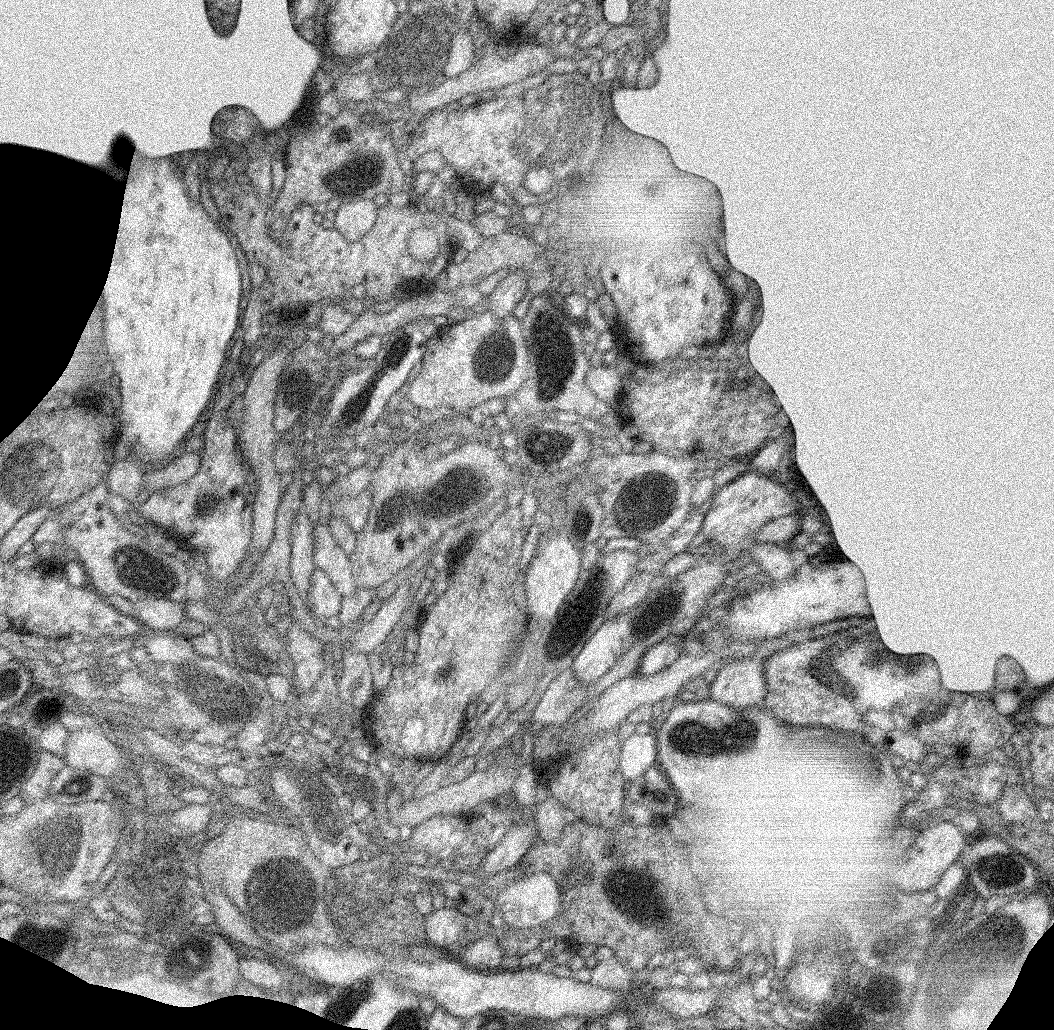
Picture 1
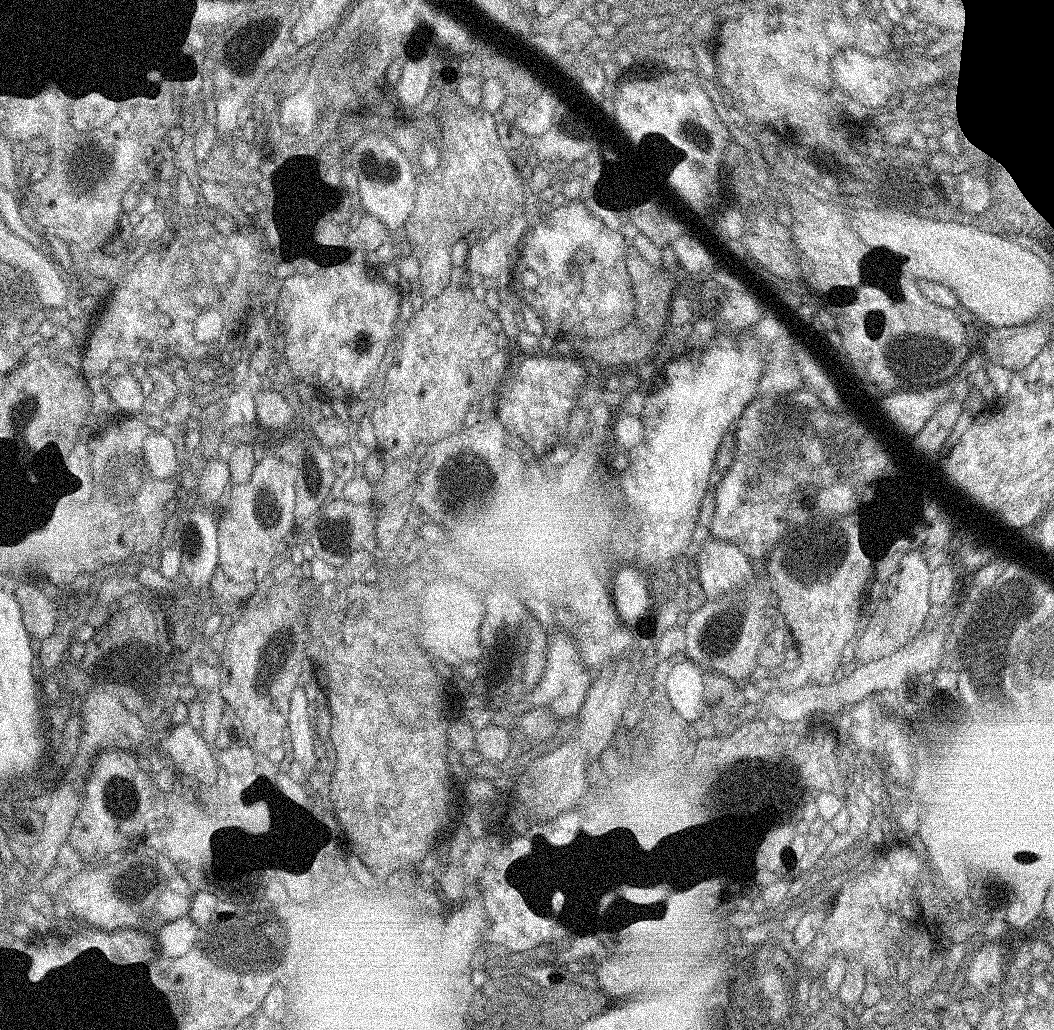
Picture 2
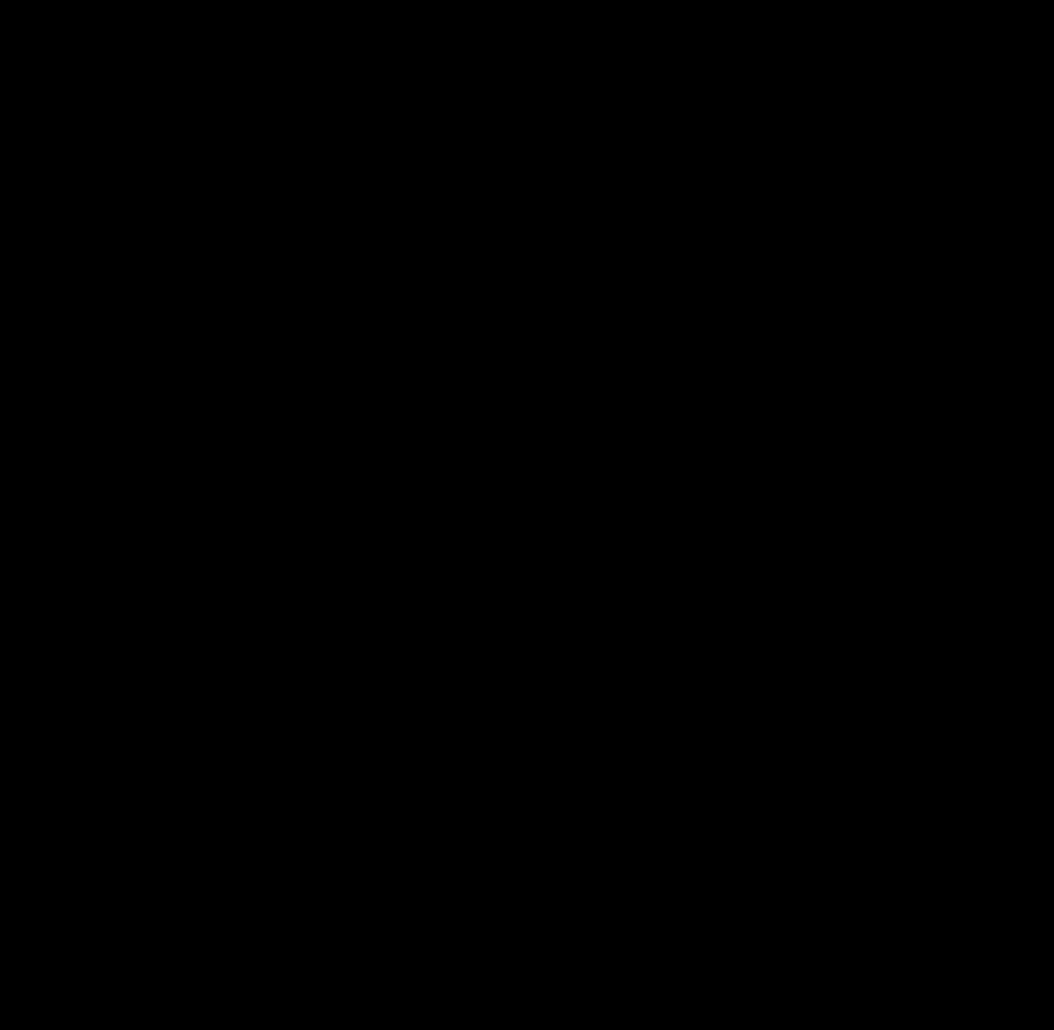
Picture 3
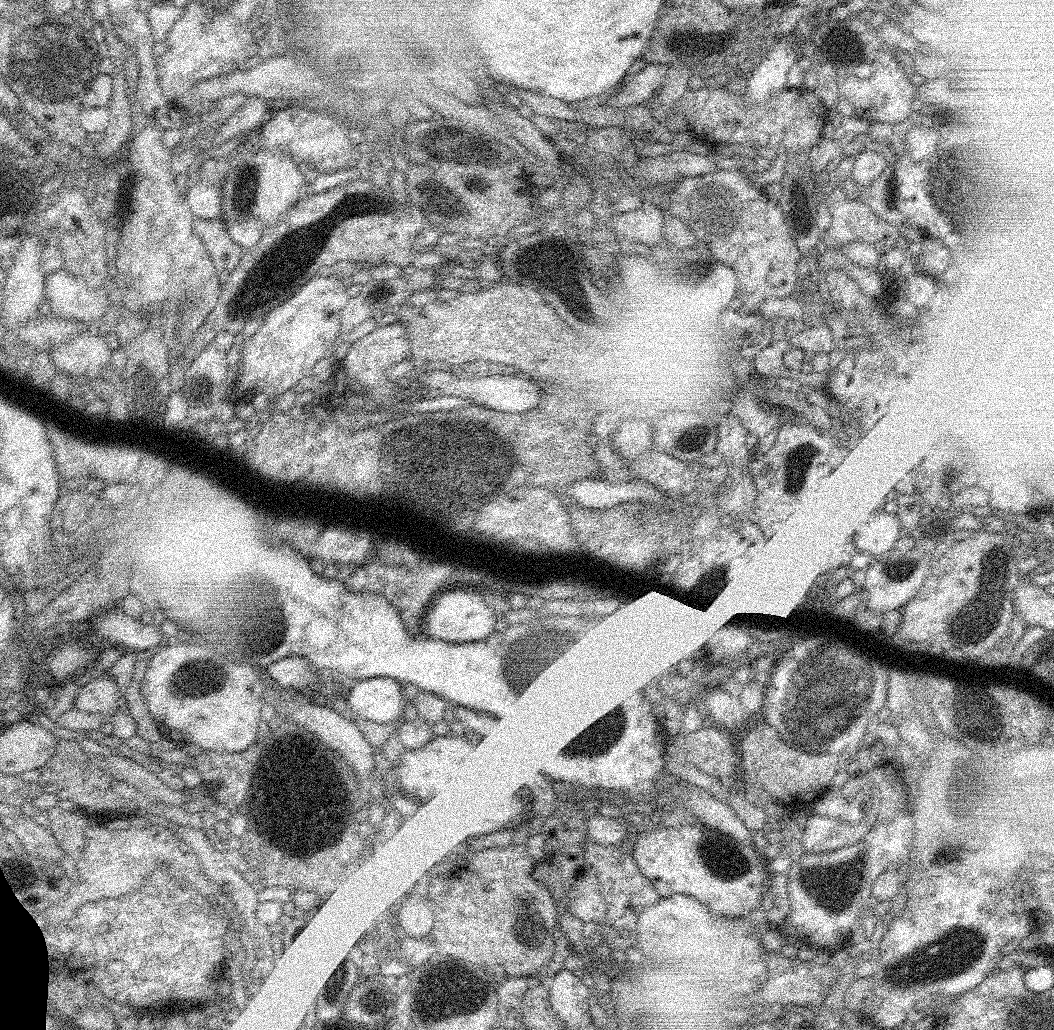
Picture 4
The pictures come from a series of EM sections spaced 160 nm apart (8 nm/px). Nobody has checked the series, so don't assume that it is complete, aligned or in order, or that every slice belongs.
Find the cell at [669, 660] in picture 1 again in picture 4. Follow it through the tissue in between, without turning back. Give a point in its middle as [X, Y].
[462, 618]

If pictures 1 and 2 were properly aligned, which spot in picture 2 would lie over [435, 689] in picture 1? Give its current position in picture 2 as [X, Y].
[386, 780]

